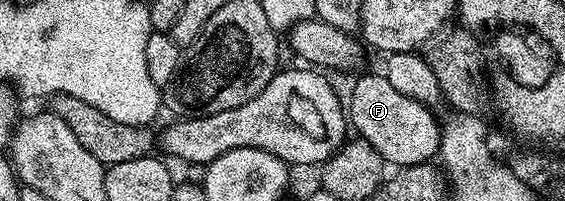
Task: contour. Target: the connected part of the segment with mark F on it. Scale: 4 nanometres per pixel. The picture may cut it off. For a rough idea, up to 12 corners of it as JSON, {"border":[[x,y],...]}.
{"border":[[360,77],[351,128],[392,167],[431,162],[441,122],[431,108]]}

